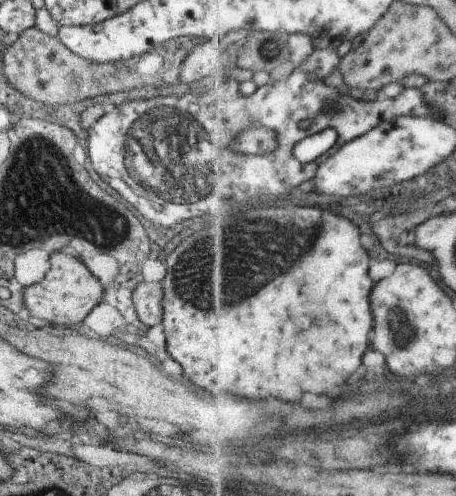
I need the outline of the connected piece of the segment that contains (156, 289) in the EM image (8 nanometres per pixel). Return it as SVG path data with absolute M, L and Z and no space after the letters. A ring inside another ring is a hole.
M142 281L132 295L138 318L148 327L160 324L163 319L162 284Z

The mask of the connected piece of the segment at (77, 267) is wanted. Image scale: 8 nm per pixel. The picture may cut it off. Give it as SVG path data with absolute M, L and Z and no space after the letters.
M56 252L50 257L50 270L42 282L29 286L23 294L24 305L30 311L31 316L46 320L51 324L73 325L76 327L84 324L90 311L103 302L104 287L94 277L90 270L75 256L74 252Z

